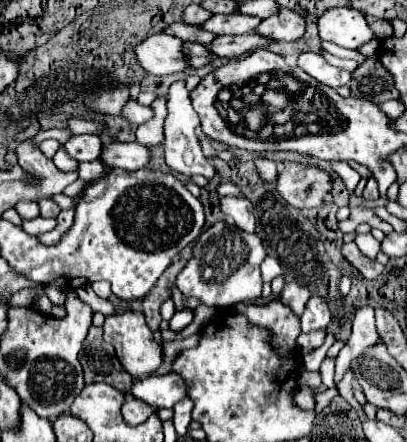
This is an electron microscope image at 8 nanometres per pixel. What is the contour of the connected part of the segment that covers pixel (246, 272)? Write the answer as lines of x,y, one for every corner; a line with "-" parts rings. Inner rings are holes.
220,220
200,234
200,238
192,244
190,262
182,268
176,278
176,286
188,298
194,296
202,304
212,308
232,308
246,300
256,300
262,296
262,278
260,264
266,258
266,250
262,240
256,234
248,234
238,230
238,226
230,226

